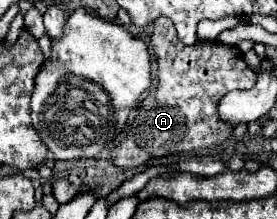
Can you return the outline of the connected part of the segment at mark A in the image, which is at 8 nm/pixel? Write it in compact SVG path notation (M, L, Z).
M159 17L153 23L153 35L151 35L153 51L157 57L157 85L151 89L151 93L135 107L131 119L129 119L129 129L119 143L119 147L111 149L111 163L125 171L125 169L135 169L143 167L149 159L155 157L165 157L165 155L177 155L177 153L203 153L225 139L231 137L233 125L223 121L217 113L217 105L223 95L229 91L247 91L255 85L257 73L247 67L243 61L243 55L237 47L223 45L219 41L197 41L195 45L185 45L179 41L177 31L173 27L173 21L167 17Z

